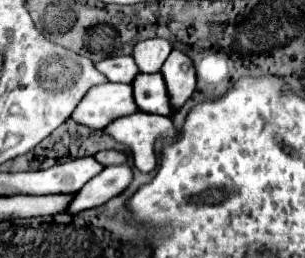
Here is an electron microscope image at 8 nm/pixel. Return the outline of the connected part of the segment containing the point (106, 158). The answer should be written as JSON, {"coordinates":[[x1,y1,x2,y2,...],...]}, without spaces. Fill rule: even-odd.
{"coordinates":[[99,151,95,155,95,159,103,165,119,165,119,163,125,163,127,161,127,155,123,151]]}

